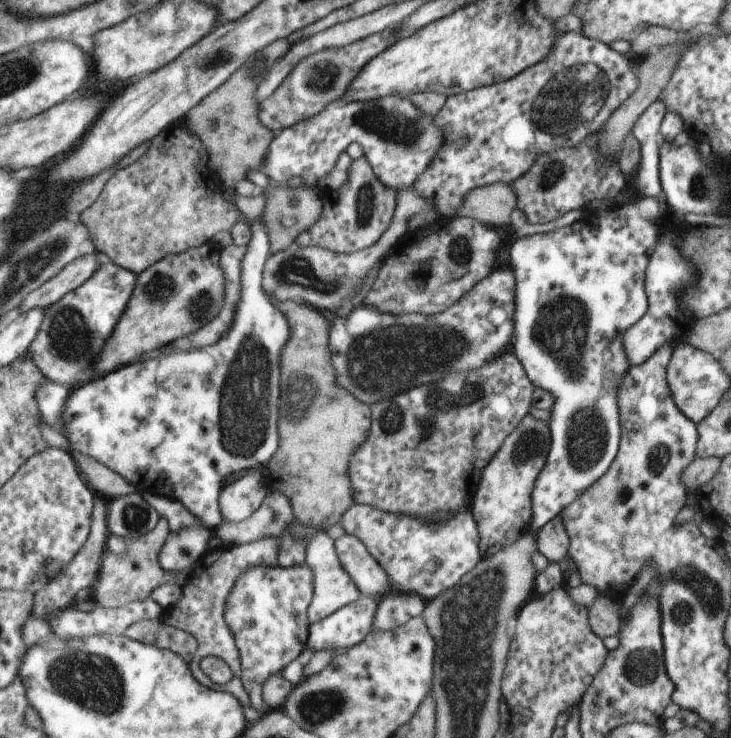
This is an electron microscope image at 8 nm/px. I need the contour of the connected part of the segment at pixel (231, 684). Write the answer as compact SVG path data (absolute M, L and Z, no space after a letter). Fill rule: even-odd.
M261 538L259 542L238 543L233 546L221 545L219 548L208 549L204 556L195 564L196 568L188 582L182 587L183 598L164 616L167 625L193 634L198 641L198 650L189 660L192 672L197 680L212 690L229 692L240 700L241 705L252 707L252 699L241 680L241 650L237 646L236 635L228 624L225 614L228 612L229 594L233 594L241 574L248 573L255 566L279 566L281 540L279 538ZM207 656L222 659L232 670L233 677L225 685L215 684L201 670L201 660Z

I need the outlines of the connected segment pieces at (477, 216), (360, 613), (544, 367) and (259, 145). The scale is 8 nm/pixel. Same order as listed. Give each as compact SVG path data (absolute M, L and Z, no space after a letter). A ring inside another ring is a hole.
M495 182L479 186L470 192L452 218L471 218L497 229L512 230L510 221L516 202L516 192L509 183Z
M359 597L350 600L339 611L329 614L323 620L311 624L307 649L339 650L359 646L372 634L373 618L376 615L376 603L373 597Z
M644 197L633 200L629 204L613 205L609 210L603 212L590 212L584 218L573 222L570 226L553 230L546 234L531 234L516 239L509 248L509 257L506 266L509 267L516 278L515 292L515 314L514 324L516 336L512 344L511 352L524 366L524 371L528 374L535 388L545 390L547 394L553 396L553 406L549 409L549 422L547 426L551 432L551 449L548 452L547 464L540 476L536 478L536 484L532 492L532 524L530 530L533 534L541 529L541 526L548 524L554 517L561 513L565 506L576 500L582 493L585 493L587 486L591 486L597 478L605 474L609 464L615 458L619 445L619 418L617 412L617 390L620 389L621 378L629 368L628 359L624 352L624 334L629 326L634 326L648 311L647 293L643 290L643 278L645 278L645 268L647 268L647 252L651 246L655 246L655 240L659 236L659 216L661 206L655 198Z
M288 38L277 40L259 54L253 54L223 86L209 94L183 119L188 123L189 132L196 134L211 152L211 167L225 189L235 188L235 184L241 180L247 181L246 172L250 169L262 171L263 162L269 156L275 133L261 122L259 100L255 96L259 80L263 80L269 74L271 66L286 55L289 44Z

